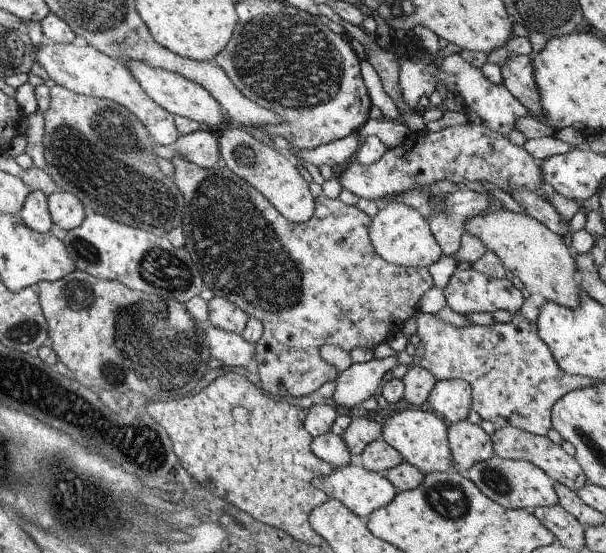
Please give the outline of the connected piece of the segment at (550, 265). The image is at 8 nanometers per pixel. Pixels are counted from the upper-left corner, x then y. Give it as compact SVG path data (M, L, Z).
M506 208L488 211L466 219L465 232L481 240L502 261L505 270L521 280L528 294L541 294L546 301L557 302L568 308L579 305L582 292L575 258L562 236L528 213L512 212Z

